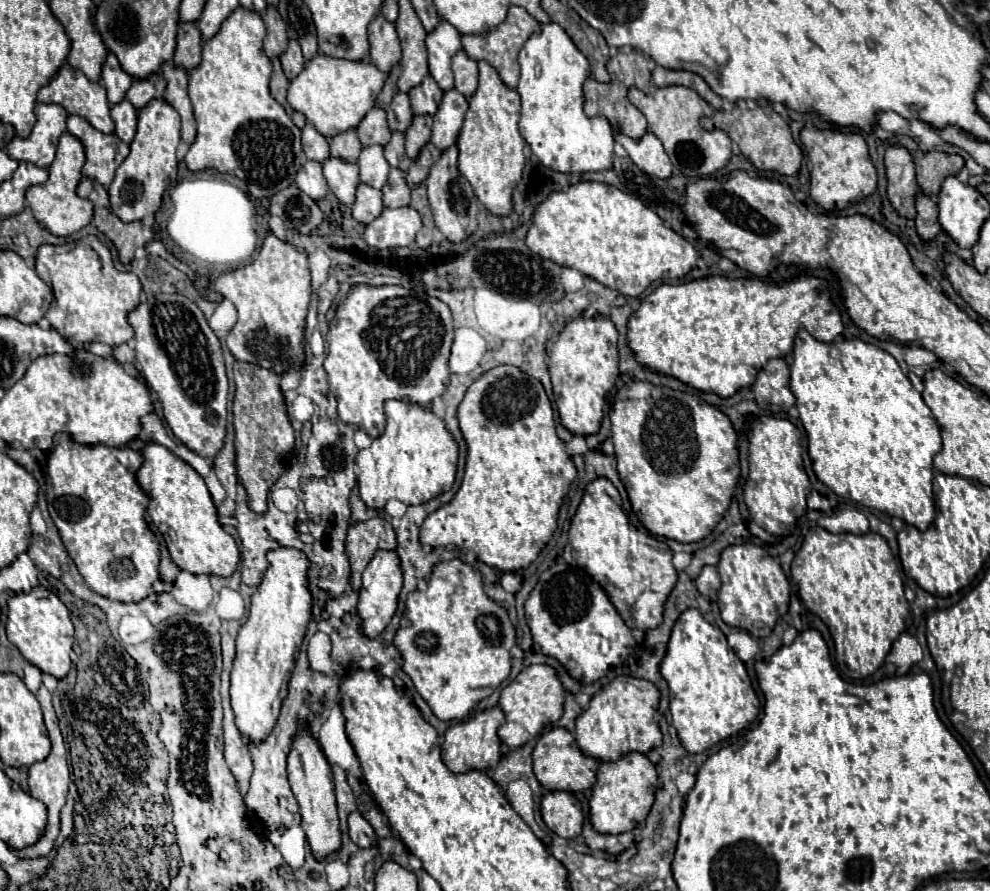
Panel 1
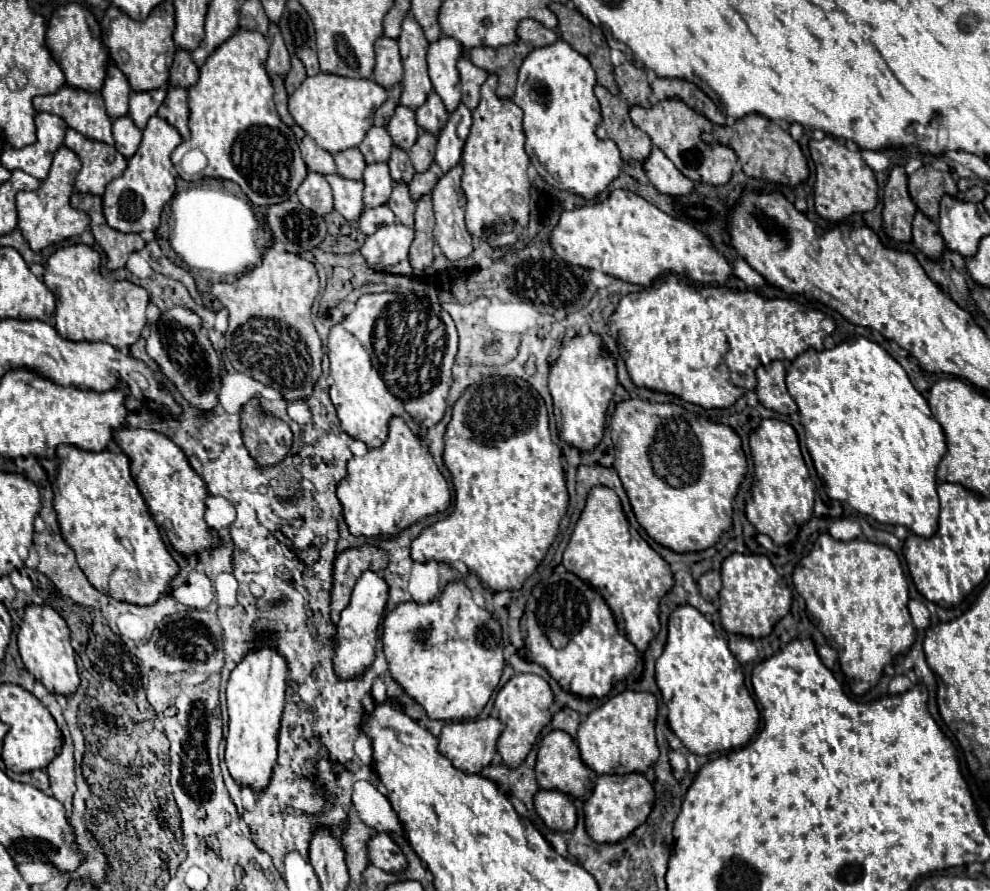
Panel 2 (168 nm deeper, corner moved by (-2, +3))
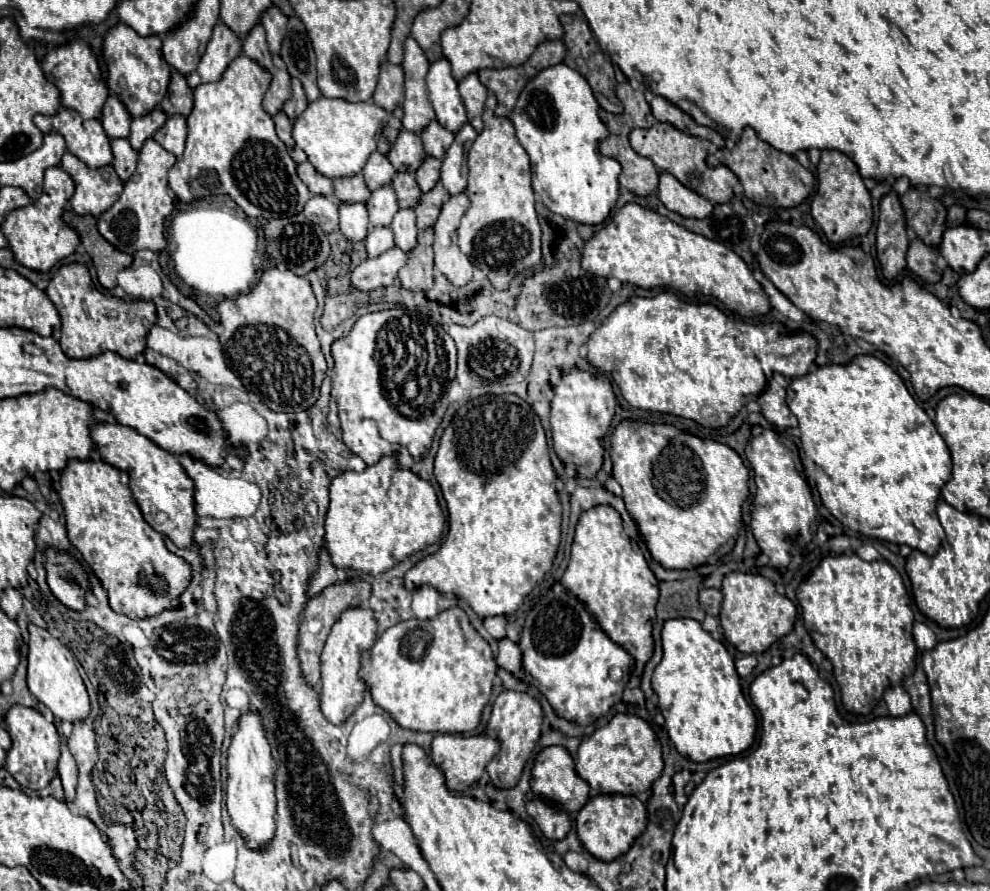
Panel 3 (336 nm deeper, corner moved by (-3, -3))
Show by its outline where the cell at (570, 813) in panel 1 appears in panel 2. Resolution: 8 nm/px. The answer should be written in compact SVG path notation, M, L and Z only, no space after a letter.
M540 789L534 795L534 807L536 813L542 817L546 827L552 831L574 831L576 827L576 807L570 801L568 795L562 795L560 791L546 791Z

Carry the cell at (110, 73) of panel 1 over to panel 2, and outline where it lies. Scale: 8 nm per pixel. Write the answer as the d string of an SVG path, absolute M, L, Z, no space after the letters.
M108 67L106 81L102 87L102 97L106 105L106 113L110 119L118 119L128 115L128 97L130 97L130 83L118 71L118 67Z

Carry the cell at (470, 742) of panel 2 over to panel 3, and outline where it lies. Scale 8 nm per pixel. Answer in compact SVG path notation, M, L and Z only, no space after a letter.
M445 733L445 735L435 735L431 743L431 757L433 761L443 769L447 787L455 793L467 791L475 781L479 781L485 773L487 763L495 757L499 751L499 739L491 735L461 735L461 733Z

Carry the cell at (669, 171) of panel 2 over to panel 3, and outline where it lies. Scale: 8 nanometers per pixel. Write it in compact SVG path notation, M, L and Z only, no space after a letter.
M661 171L659 175L659 187L657 187L657 195L661 199L661 203L673 211L679 213L683 217L695 217L695 219L703 219L707 215L711 215L713 211L713 203L709 199L705 199L703 195L687 189L685 185L681 185L671 173Z

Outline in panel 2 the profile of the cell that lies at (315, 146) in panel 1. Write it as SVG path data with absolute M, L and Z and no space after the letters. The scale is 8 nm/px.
M304 137L302 143L300 143L300 151L302 151L302 159L306 163L306 167L314 173L320 173L320 175L330 175L330 173L336 173L336 165L334 165L334 159L328 151L322 151L314 139L310 137Z

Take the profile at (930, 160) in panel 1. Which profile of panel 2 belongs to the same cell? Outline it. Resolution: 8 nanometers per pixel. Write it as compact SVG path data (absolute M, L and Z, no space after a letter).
M922 167L908 177L908 193L916 207L930 219L938 221L938 205L944 195L958 197L952 173L940 173L932 167Z

